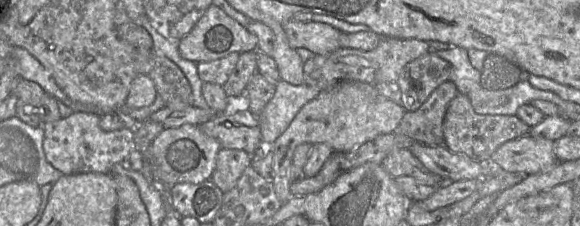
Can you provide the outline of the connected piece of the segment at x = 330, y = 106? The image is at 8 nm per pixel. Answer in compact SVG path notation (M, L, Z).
M344 80L320 91L300 109L288 128L269 145L273 157L272 184L278 199L285 203L292 196L290 166L298 145L326 143L334 151L350 151L380 135L393 133L405 112L401 105L381 95L372 85L360 81Z

